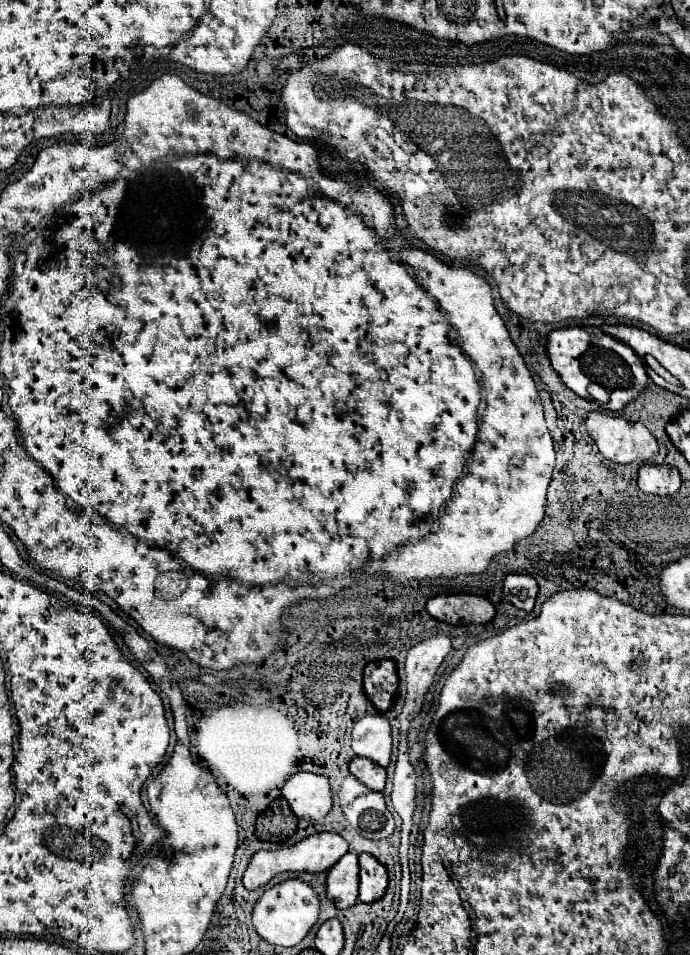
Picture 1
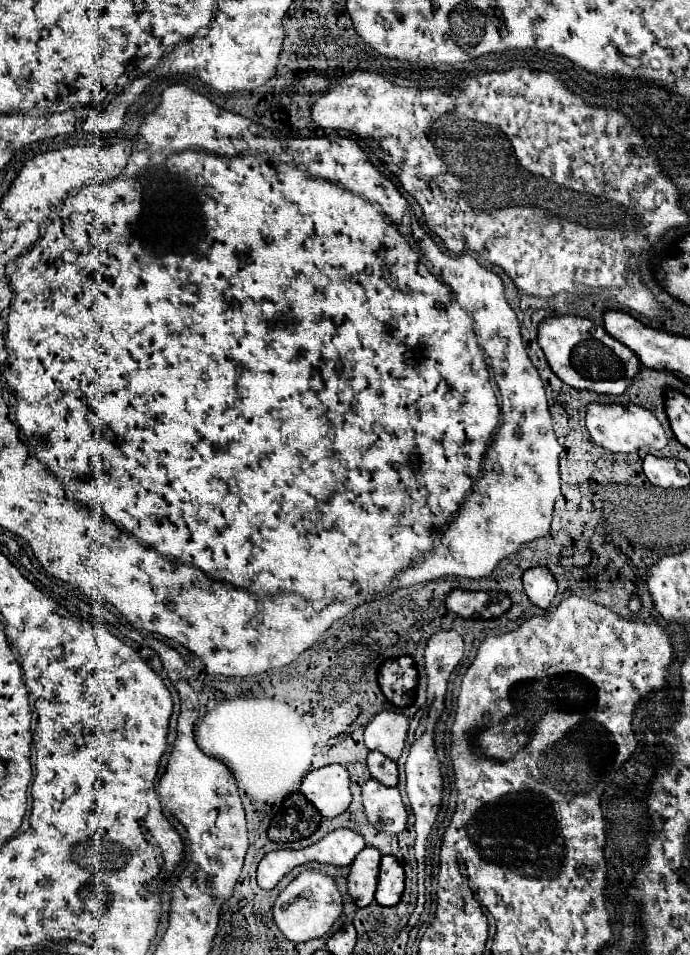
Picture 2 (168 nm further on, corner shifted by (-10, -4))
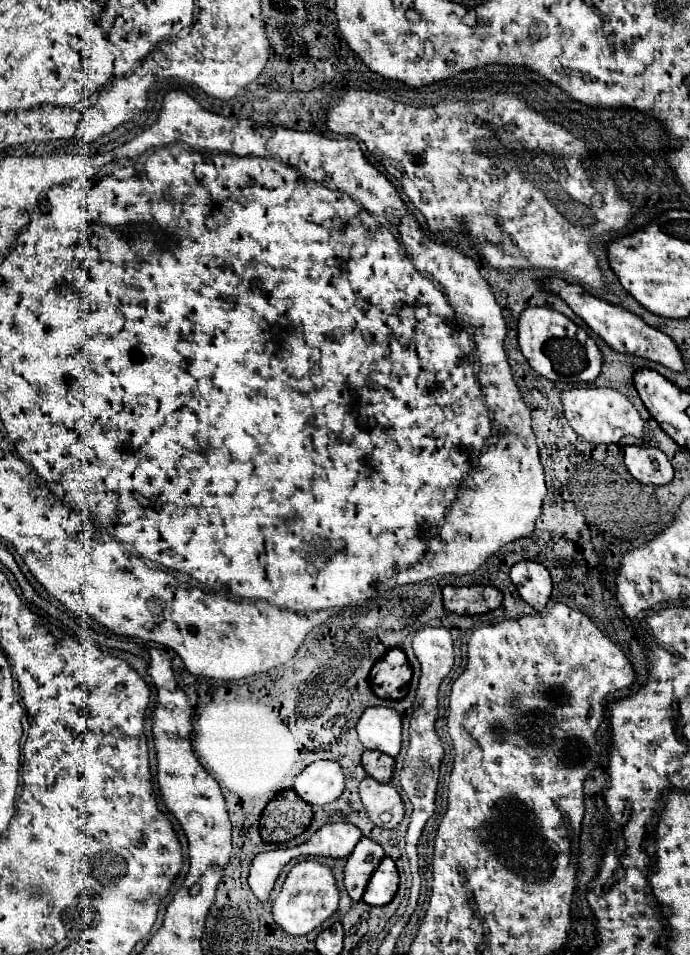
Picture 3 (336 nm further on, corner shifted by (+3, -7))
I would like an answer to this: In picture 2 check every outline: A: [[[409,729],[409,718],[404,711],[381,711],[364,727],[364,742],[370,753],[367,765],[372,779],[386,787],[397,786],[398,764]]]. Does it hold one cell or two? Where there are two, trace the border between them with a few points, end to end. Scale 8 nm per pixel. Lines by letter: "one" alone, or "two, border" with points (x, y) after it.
A: two, border (370, 751), (376, 749), (396, 762)

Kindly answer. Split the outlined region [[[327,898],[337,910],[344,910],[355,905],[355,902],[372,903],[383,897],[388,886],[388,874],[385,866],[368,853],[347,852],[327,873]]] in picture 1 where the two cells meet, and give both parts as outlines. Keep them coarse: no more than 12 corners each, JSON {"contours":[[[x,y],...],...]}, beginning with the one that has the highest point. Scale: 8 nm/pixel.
{"contours":[[[357,853],[327,873],[327,898],[337,910],[358,902]],[[368,853],[358,855],[358,900],[372,903],[388,886],[385,866]]]}

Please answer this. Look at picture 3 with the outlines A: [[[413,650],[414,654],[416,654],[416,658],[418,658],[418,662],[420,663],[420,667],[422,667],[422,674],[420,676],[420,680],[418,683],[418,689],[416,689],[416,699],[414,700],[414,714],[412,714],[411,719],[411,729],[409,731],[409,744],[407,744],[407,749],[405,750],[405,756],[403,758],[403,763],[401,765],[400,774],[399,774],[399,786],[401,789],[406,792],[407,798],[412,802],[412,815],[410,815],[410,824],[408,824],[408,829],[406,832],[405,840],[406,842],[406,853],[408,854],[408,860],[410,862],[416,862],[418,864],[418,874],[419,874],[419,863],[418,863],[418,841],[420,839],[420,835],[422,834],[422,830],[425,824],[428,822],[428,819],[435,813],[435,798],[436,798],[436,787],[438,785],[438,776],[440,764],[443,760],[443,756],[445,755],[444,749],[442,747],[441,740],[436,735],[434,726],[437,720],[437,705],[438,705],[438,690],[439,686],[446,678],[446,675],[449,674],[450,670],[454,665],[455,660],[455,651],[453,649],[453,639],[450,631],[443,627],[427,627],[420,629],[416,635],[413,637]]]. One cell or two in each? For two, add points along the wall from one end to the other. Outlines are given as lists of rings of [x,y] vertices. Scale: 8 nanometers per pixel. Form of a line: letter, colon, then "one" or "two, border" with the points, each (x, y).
A: one

